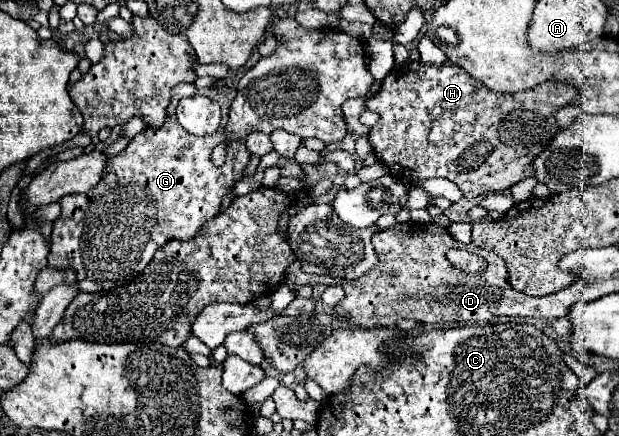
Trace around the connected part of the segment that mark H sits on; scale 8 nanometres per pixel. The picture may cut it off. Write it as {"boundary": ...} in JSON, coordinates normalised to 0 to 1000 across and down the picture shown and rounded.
{"boundary":[[[656,140],[624,172],[614,209],[595,232],[595,250],[614,264],[614,278],[598,296],[595,319],[607,360],[627,383],[630,401],[656,429],[685,411],[717,406],[733,415],[746,433],[750,452],[769,456],[788,443],[817,438],[837,415],[863,401],[856,374],[876,342],[882,342],[901,300],[895,268],[898,255],[924,227],[924,200],[898,186],[882,186],[863,204],[837,213],[798,213],[727,140],[708,154],[695,154],[679,140]]]}

